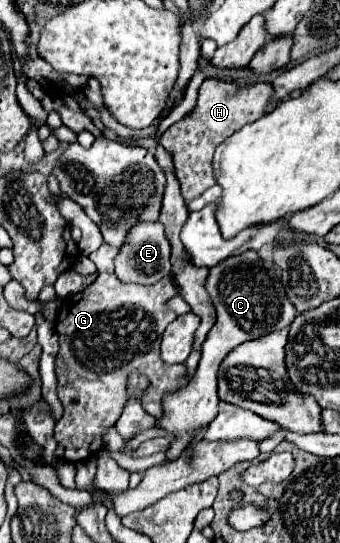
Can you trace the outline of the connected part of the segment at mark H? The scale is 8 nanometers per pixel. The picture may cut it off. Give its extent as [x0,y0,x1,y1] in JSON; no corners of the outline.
[163,79,273,201]

